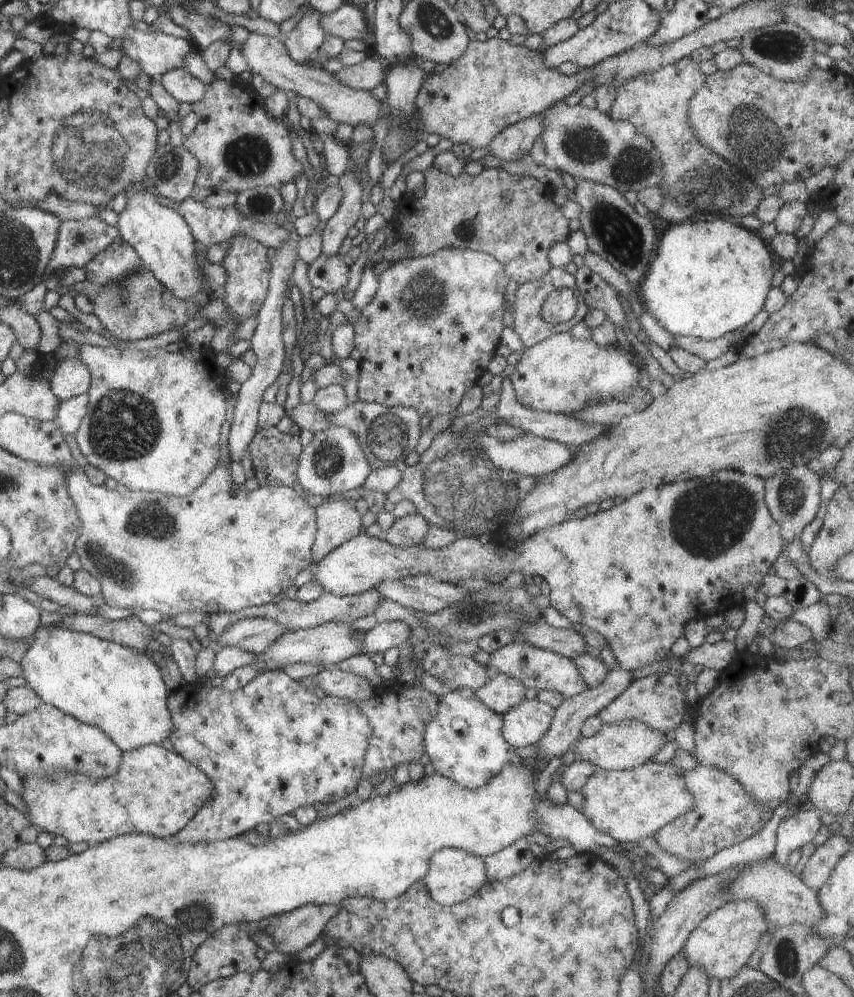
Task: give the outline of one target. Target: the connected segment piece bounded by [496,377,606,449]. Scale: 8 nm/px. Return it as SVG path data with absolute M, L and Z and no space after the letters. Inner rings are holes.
M510 377L503 378L500 402L496 405L496 414L498 414L508 426L522 430L524 435L533 435L542 439L555 441L573 449L584 448L586 444L594 442L596 438L600 438L600 436L606 432L606 426L600 426L600 424L590 424L590 422L582 422L582 420L576 420L576 418L570 418L570 416L536 411L532 410L532 408L522 406L522 404L518 402L518 398L513 390Z

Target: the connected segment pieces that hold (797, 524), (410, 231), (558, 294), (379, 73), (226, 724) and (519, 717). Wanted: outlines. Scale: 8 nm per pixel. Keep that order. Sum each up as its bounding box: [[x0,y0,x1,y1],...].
[[765,466,821,544],[396,164,569,286],[541,288,578,325],[332,58,387,92],[166,671,372,844],[502,699,555,749]]

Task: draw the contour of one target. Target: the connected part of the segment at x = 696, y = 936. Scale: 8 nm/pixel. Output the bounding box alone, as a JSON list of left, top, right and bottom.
[681,900,767,979]

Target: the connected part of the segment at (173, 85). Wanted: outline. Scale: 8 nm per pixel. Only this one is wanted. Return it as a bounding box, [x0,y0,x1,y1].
[160,68,205,105]

